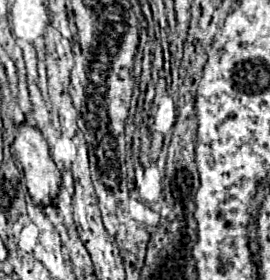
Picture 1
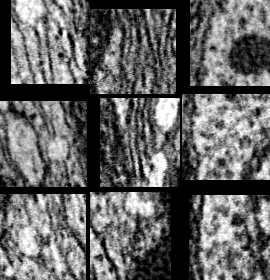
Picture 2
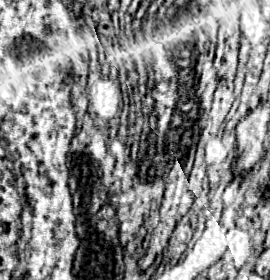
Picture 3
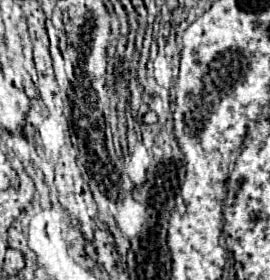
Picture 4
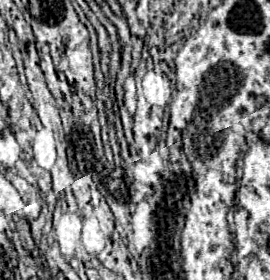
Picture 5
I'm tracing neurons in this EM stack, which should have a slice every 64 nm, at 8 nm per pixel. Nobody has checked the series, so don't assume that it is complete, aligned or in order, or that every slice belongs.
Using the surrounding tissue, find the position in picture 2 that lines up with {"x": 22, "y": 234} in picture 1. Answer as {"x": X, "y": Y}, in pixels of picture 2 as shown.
{"x": 18, "y": 235}

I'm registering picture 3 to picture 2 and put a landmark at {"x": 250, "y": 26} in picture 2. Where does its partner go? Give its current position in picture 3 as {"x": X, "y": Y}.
{"x": 26, "y": 22}

